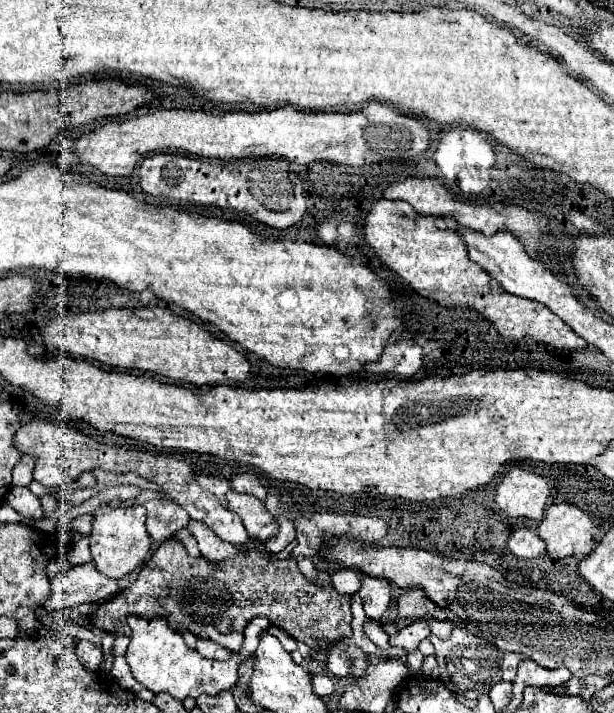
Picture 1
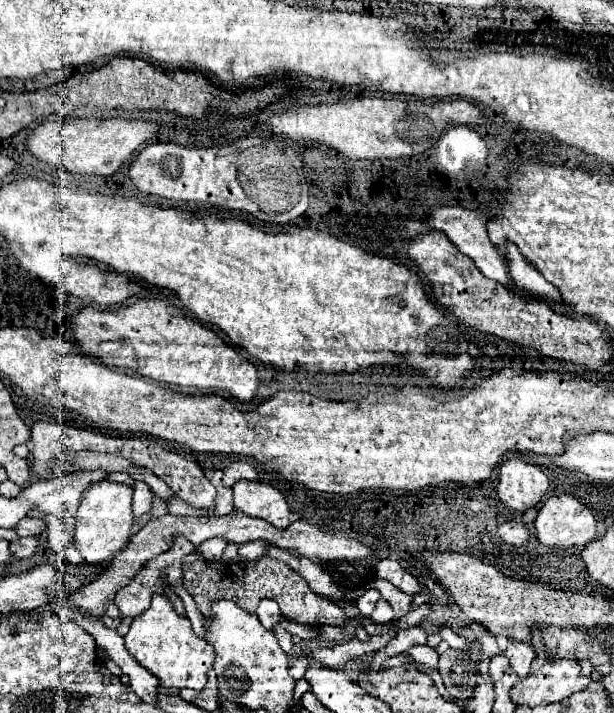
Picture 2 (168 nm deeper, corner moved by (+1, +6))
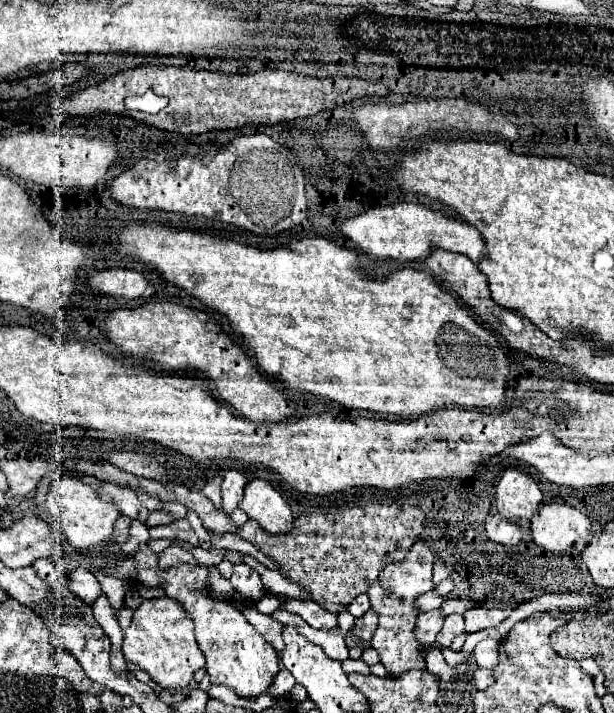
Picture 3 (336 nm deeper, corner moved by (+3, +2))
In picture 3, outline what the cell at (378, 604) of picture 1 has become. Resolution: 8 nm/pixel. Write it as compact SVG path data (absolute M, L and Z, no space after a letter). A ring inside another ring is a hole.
M361 593L359 597L355 597L355 601L347 607L347 611L353 615L353 617L361 617L365 611L371 609L371 603L369 603L369 597L365 593Z

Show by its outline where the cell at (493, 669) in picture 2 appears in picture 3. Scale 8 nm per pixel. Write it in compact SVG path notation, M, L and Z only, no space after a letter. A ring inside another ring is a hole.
M475 669L475 673L471 677L473 677L477 689L487 689L495 683L495 677L493 677L491 669Z

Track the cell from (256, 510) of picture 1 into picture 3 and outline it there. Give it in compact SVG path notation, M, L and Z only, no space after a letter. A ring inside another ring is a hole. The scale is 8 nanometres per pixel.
M253 479L247 483L239 509L269 533L277 535L293 529L293 517L287 501L265 479Z

